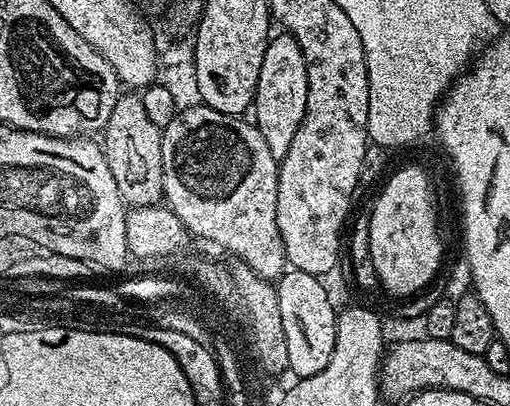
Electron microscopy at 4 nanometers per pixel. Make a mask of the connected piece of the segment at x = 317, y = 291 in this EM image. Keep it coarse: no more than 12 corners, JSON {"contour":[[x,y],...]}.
{"contour":[[277,281],[287,367],[321,374],[333,358],[337,308],[324,281]]}

